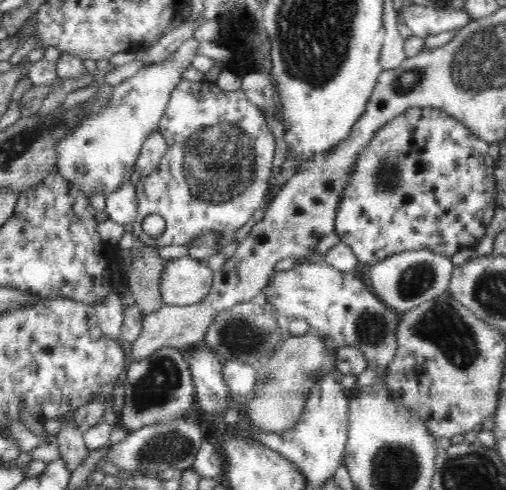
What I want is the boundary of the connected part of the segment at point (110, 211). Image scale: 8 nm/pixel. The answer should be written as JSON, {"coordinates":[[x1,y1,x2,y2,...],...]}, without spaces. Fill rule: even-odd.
{"coordinates":[[131,181,123,183,106,195,105,203,105,211,110,220,122,226,132,224,138,213,135,184]]}

